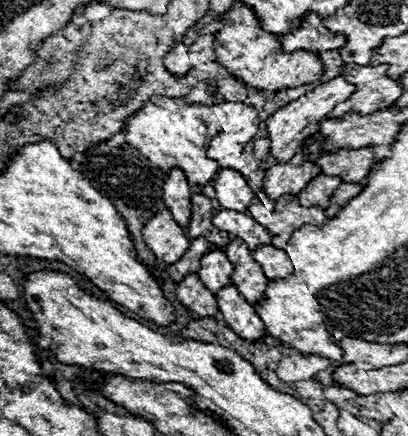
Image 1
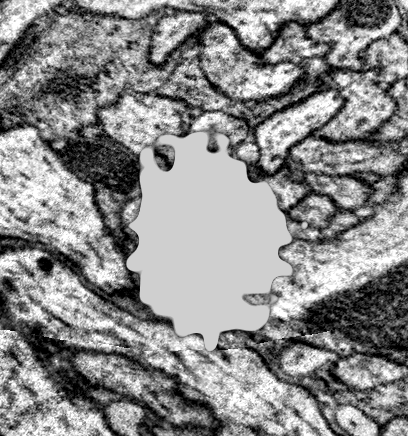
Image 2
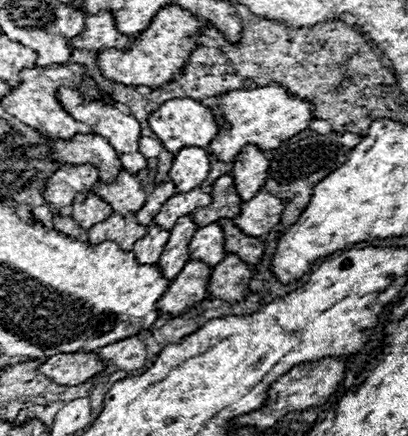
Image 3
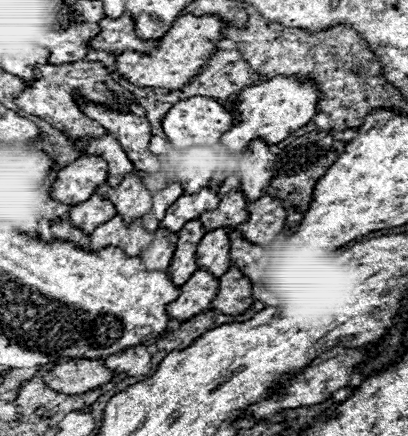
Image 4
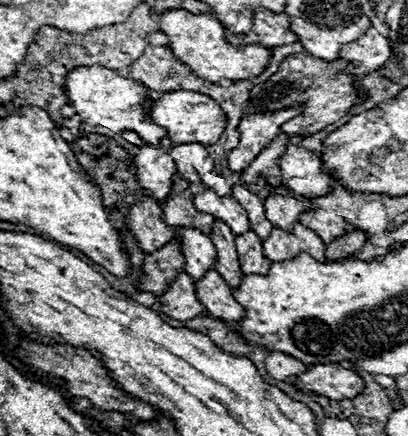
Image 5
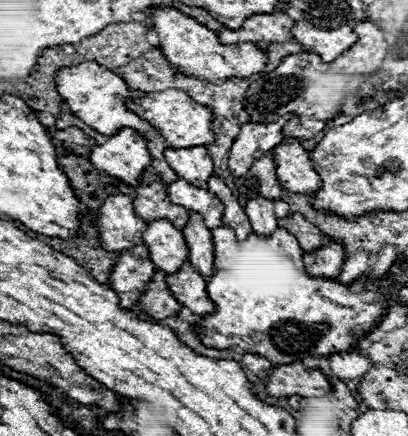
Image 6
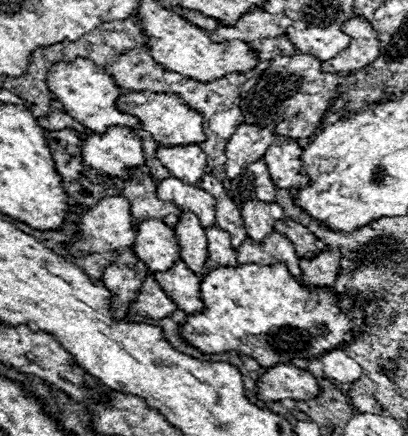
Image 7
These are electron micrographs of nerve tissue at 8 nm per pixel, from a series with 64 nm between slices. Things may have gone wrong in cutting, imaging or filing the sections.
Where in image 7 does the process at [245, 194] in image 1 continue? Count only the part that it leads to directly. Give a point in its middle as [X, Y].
[188, 163]

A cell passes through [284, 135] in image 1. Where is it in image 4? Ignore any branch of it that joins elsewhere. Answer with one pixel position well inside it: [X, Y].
[133, 133]

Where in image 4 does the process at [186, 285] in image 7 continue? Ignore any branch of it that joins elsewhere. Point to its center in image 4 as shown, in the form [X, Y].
[197, 293]

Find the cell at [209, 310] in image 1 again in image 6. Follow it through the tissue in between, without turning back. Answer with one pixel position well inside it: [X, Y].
[157, 301]

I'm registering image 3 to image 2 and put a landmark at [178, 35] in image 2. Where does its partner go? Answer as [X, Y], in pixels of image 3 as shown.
[211, 21]

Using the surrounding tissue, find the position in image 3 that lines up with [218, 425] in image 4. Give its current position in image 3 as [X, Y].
[228, 429]

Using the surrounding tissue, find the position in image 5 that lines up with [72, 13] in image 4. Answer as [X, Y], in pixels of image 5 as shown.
[323, 9]

